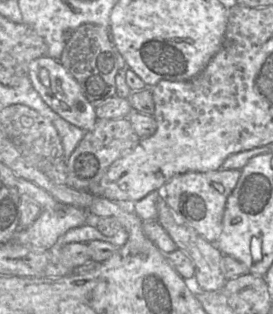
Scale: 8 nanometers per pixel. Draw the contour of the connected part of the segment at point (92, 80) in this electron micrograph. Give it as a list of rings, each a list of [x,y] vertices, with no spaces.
[[[85,23],[71,33],[59,62],[81,86],[89,103],[97,109],[106,100],[116,95],[116,74],[119,70],[117,56],[118,52],[108,28]]]

